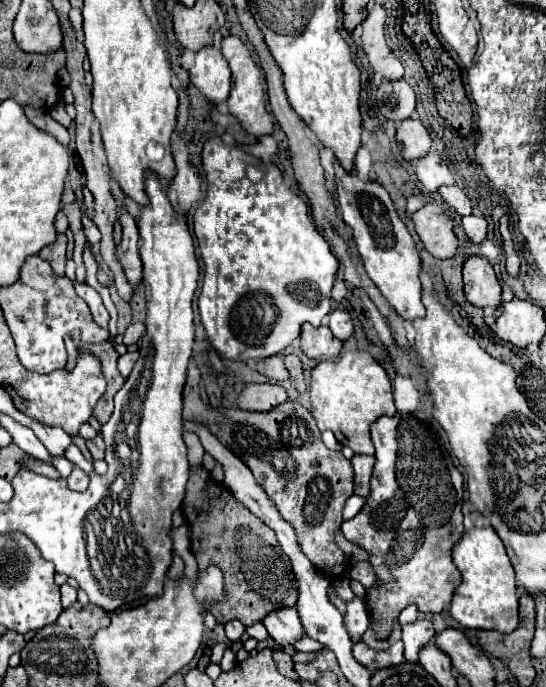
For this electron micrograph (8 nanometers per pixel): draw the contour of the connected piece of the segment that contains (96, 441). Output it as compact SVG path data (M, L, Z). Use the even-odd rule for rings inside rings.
M97 436L93 440L87 440L87 448L89 448L89 452L91 452L91 456L95 460L103 460L105 458L105 444L103 444L101 436Z

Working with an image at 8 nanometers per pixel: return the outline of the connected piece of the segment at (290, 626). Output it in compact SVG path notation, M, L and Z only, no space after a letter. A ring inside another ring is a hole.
M295 608L279 610L277 614L269 614L269 618L265 618L263 624L279 648L295 646L299 640L305 638L305 630L303 630L301 618Z

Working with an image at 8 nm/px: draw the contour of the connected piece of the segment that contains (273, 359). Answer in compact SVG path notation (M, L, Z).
M279 354L277 356L269 356L265 360L259 360L255 364L255 370L261 372L261 374L265 374L271 380L277 380L277 382L289 380L289 372L287 372L287 368L283 364L283 358Z

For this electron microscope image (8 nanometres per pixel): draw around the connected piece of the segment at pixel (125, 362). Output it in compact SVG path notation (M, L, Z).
M127 352L127 354L123 354L123 356L119 358L119 372L121 372L123 376L129 376L129 372L133 370L133 366L135 366L135 362L137 362L137 358L139 358L139 352Z

